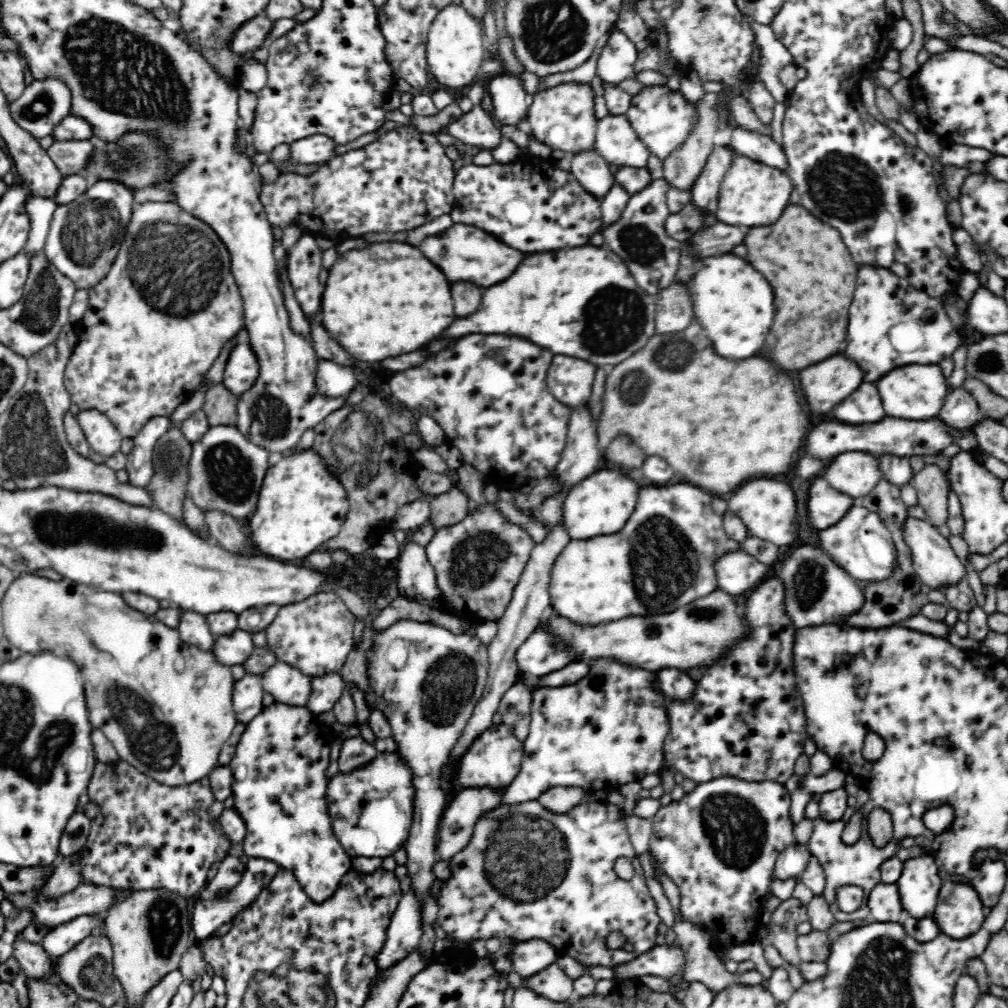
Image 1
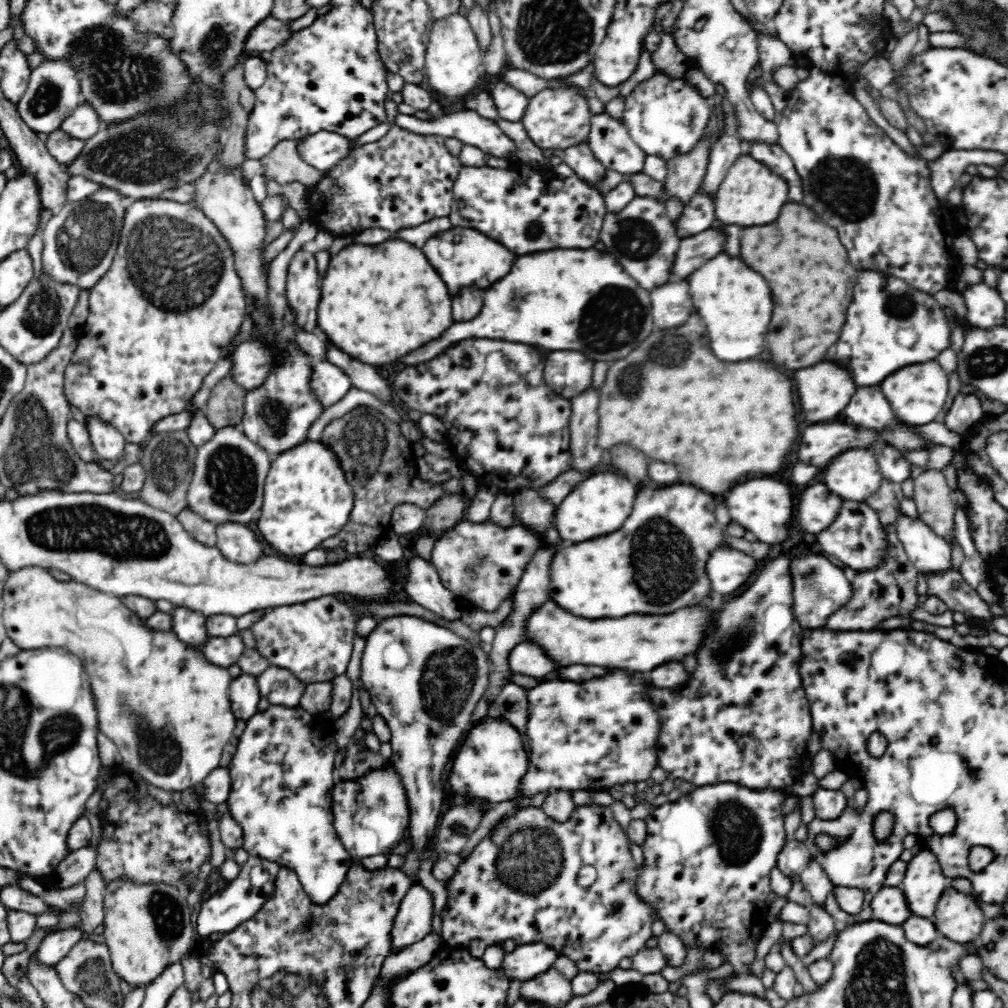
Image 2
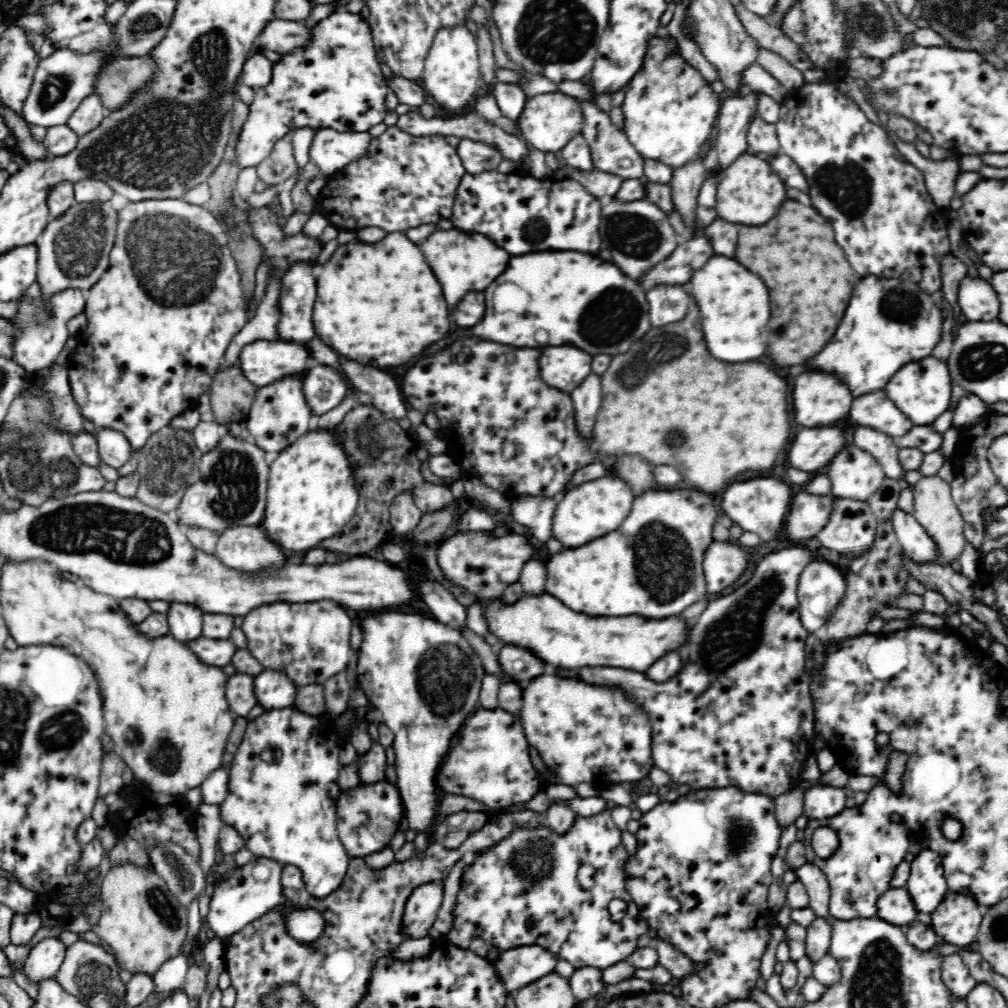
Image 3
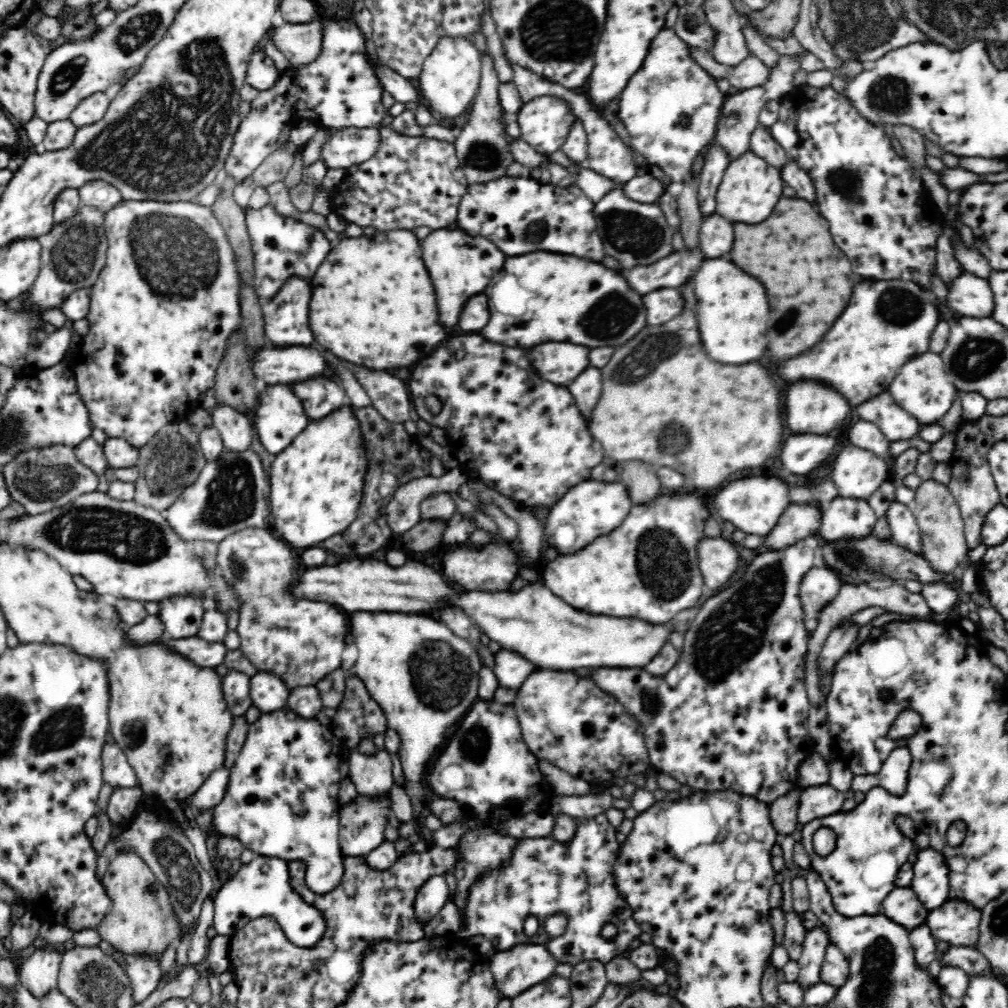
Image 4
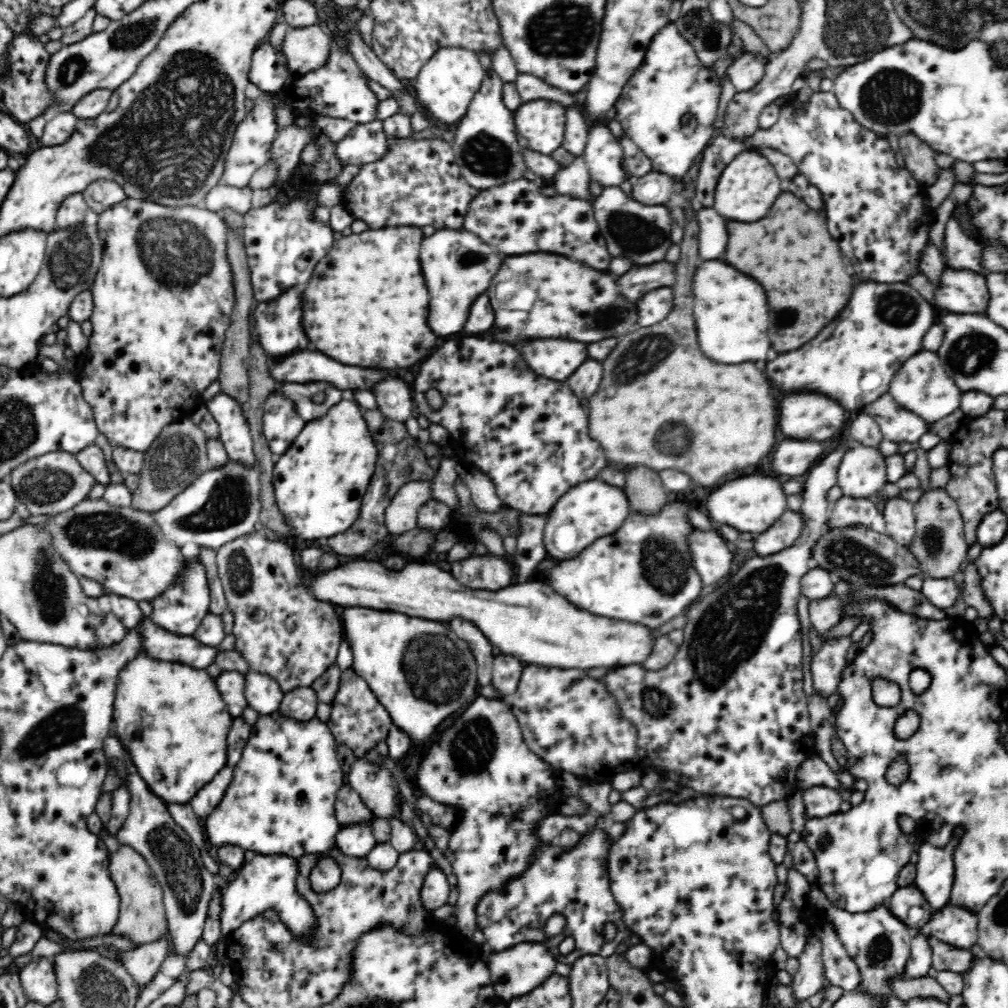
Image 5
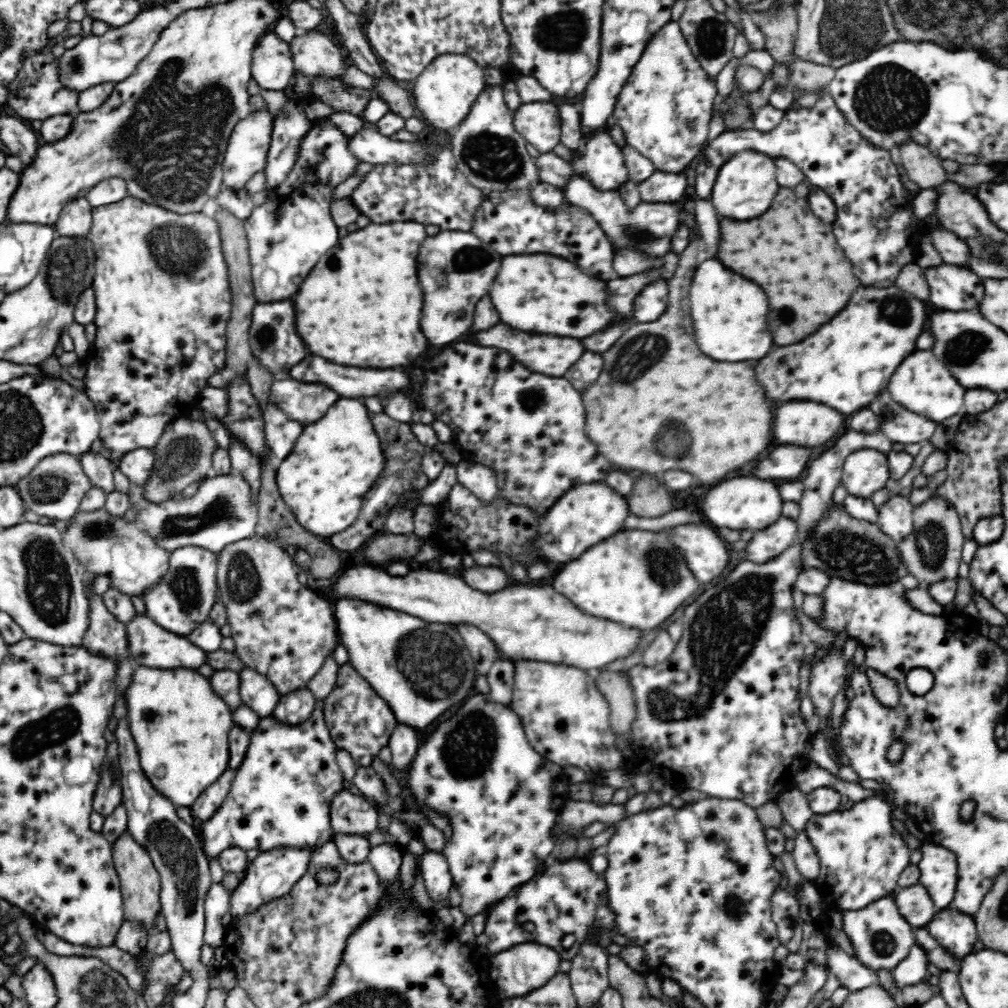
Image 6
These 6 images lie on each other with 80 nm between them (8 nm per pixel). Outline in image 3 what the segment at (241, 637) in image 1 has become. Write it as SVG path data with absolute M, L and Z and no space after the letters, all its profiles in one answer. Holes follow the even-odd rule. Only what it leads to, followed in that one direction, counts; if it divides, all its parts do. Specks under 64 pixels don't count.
M200 637L186 642L188 649L206 665L223 668L232 663L238 647L231 639L218 640L216 638Z

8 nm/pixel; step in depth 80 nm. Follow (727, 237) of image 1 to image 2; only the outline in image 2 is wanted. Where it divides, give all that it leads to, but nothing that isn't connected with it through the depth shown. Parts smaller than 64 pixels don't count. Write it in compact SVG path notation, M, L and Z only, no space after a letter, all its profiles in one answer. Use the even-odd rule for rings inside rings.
M708 228L695 236L682 239L671 268L672 280L686 278L698 266L702 266L704 260L718 256L724 250L724 240L724 234L716 228Z

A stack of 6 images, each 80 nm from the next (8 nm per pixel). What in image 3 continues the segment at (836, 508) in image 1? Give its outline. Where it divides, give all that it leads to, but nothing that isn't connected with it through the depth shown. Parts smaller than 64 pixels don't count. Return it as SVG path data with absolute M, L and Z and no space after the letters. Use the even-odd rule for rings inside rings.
M796 494L787 515L787 538L804 540L816 536L829 521L835 498L833 494Z

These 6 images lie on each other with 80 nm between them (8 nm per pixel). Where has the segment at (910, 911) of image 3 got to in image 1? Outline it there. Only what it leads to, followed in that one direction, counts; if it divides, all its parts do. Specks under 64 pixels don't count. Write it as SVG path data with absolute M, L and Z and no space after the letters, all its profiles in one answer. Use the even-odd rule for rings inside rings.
M878 882L865 899L865 906L870 909L870 919L878 922L898 922L902 914L900 895L894 883Z

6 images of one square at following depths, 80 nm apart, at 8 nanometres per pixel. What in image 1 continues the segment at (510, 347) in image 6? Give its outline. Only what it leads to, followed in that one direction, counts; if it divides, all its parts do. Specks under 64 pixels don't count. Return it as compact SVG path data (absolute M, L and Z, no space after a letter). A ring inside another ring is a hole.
M558 354L552 360L546 383L554 398L573 411L588 404L596 370L587 360Z

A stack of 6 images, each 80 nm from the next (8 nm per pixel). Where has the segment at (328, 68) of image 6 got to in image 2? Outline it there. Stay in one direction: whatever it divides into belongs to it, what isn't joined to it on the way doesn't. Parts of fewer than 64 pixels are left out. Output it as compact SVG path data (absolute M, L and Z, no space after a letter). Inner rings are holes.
M272 16L264 18L248 32L242 50L246 55L255 55L263 50L270 51L284 42L291 33L283 20Z

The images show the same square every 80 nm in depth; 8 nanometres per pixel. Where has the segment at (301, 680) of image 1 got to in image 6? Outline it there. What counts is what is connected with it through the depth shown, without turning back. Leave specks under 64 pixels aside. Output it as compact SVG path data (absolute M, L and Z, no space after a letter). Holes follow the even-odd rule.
M246 666L239 672L239 677L243 704L248 705L261 718L273 715L281 697L274 683L266 675Z

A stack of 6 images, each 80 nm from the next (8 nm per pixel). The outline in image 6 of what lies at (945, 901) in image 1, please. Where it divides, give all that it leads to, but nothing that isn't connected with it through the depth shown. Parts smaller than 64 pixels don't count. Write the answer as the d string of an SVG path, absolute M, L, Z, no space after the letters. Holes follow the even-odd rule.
M950 907L937 910L923 928L955 956L965 957L979 939L973 915Z

